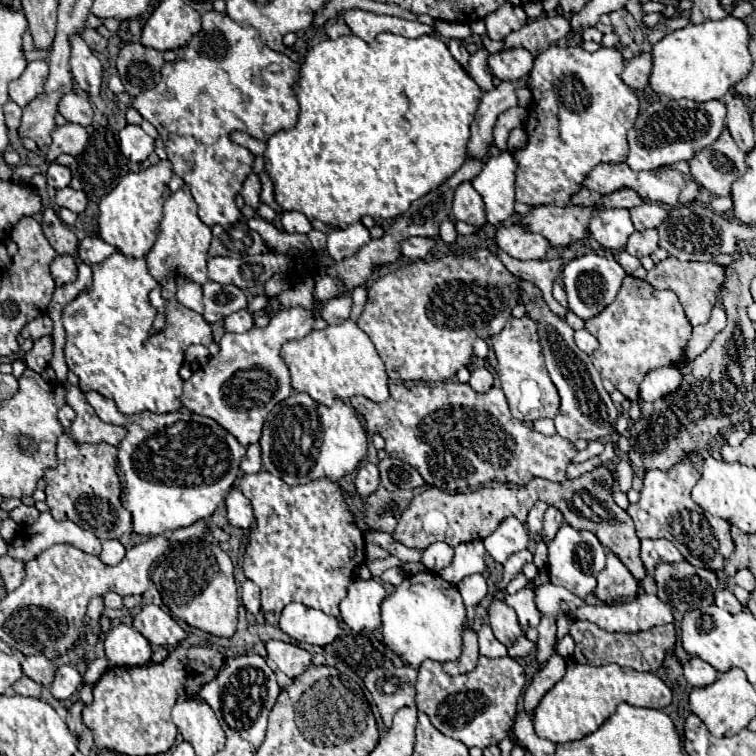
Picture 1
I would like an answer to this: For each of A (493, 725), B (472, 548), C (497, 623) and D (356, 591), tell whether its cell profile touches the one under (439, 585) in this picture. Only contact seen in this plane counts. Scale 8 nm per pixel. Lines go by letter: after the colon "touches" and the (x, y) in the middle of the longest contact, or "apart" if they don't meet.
A: touches (430, 659)
B: touches (446, 580)
C: apart
D: touches (380, 611)

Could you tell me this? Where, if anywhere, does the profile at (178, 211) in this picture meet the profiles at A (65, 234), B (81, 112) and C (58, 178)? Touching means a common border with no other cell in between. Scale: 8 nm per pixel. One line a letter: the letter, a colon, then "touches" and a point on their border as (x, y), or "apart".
A: apart
B: apart
C: apart

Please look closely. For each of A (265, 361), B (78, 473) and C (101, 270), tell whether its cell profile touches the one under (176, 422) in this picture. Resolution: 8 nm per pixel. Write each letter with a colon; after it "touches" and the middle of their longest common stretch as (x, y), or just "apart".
A: touches (220, 426)
B: touches (121, 489)
C: touches (129, 414)

